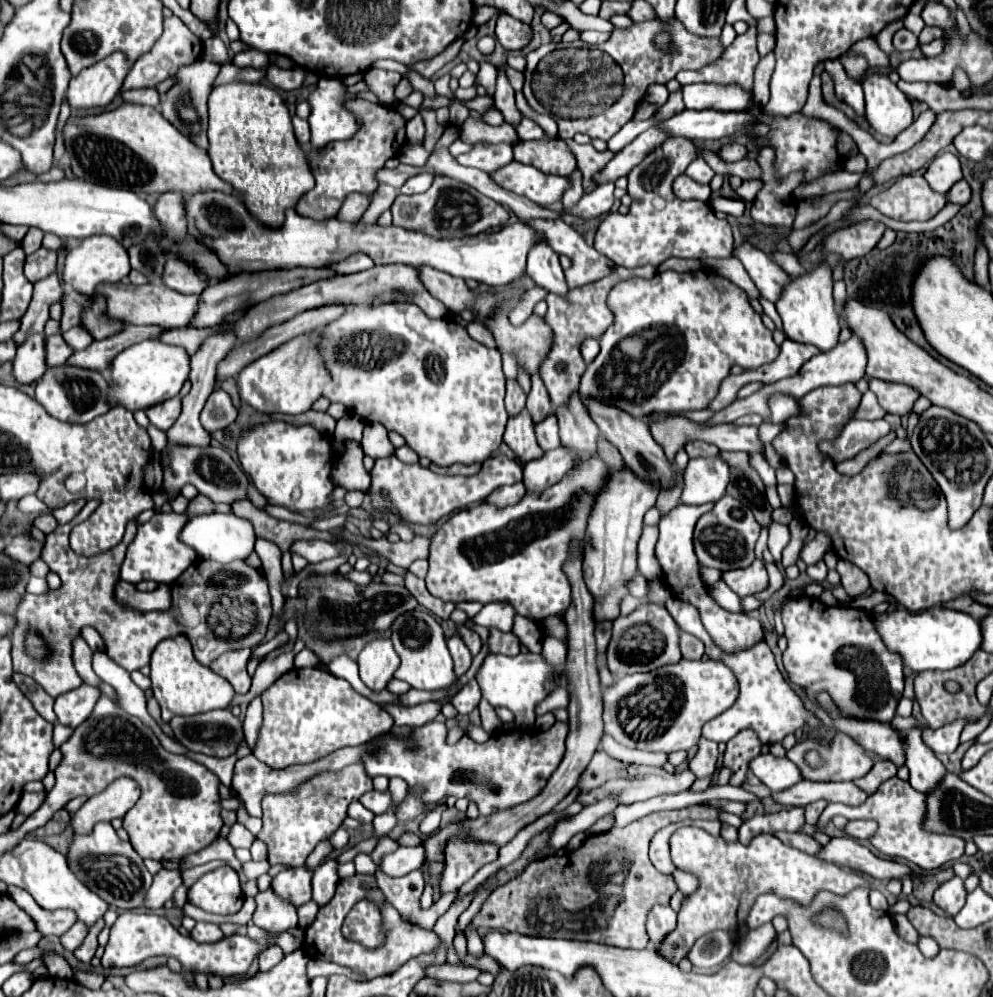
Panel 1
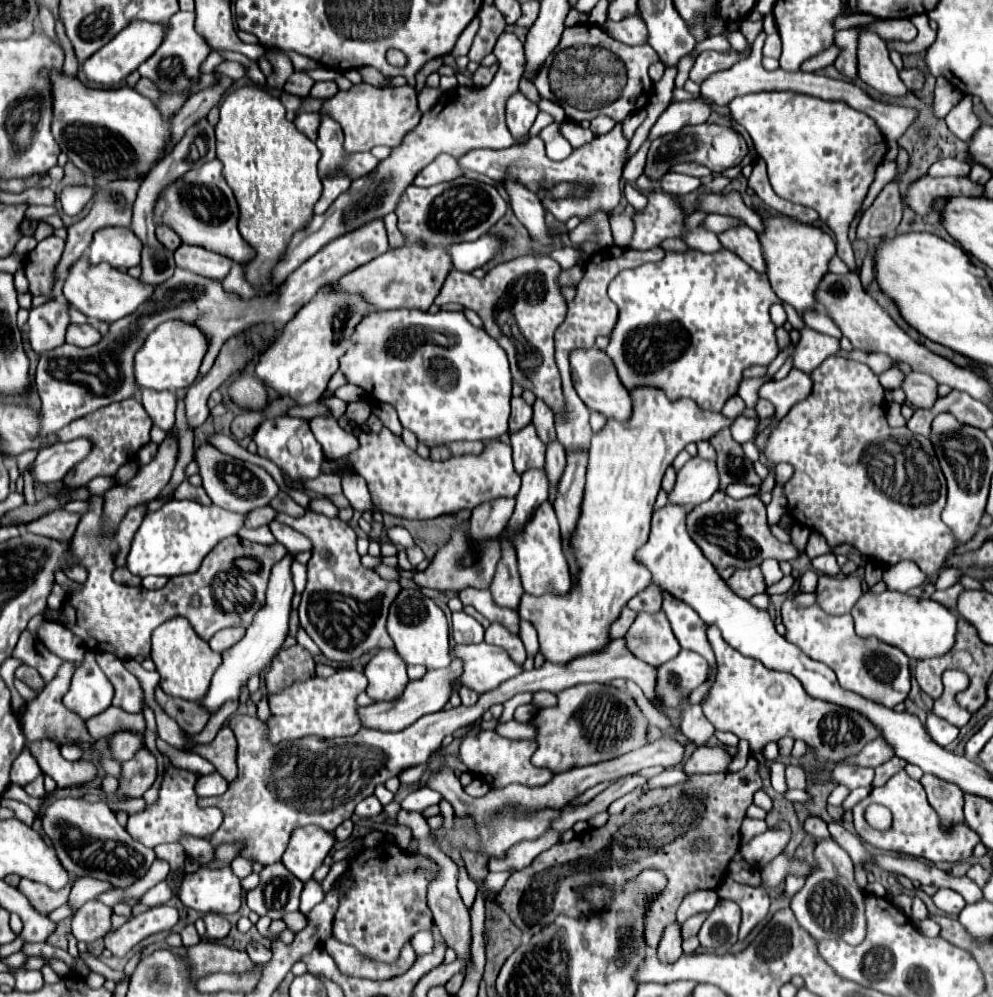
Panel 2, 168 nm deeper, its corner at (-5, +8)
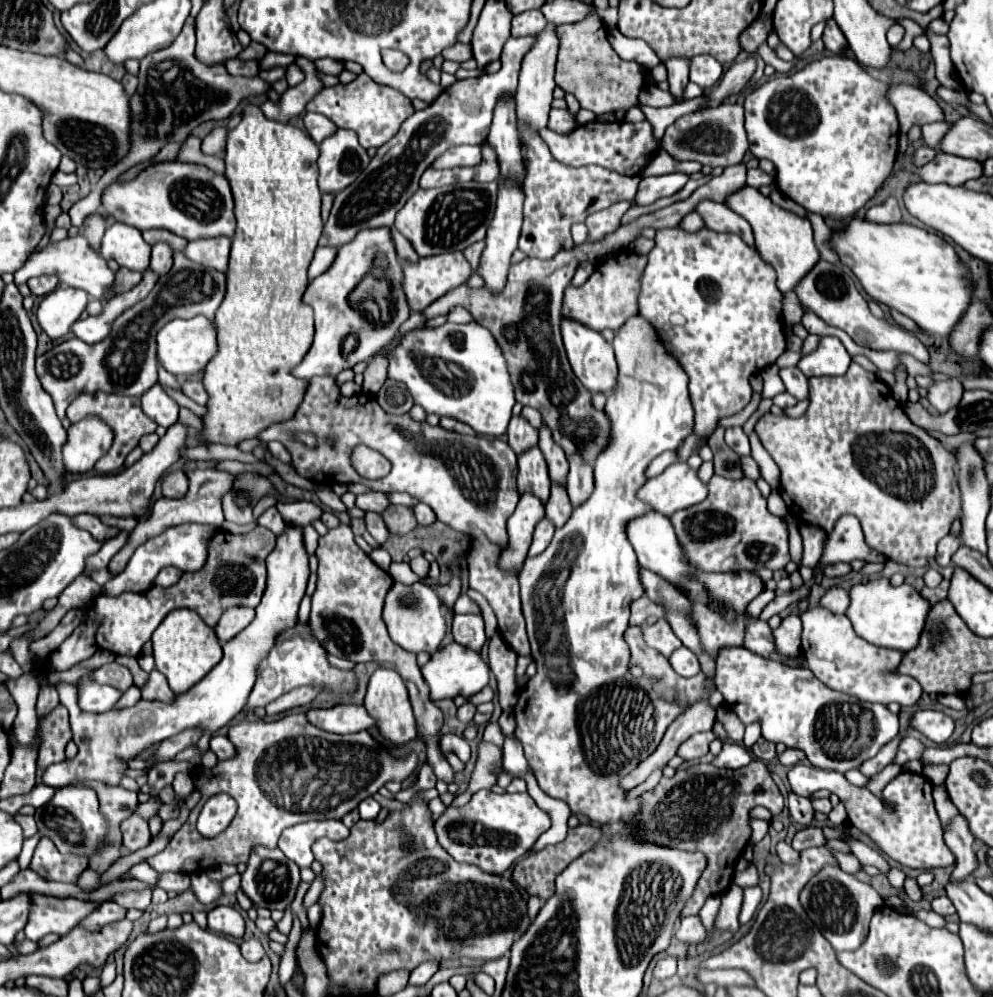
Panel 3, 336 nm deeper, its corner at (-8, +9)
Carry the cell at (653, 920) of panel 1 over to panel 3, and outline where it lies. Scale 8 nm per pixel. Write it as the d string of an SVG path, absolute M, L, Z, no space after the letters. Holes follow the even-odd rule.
M667 955L665 959L659 959L657 961L657 965L653 969L653 977L659 979L659 981L661 979L667 979L667 977L671 977L675 973L675 969L677 969L677 957Z

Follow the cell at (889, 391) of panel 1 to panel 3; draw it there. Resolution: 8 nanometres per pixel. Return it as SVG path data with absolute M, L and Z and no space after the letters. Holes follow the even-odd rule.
M957 379L935 381L927 387L927 399L939 413L955 407L955 403L959 403L959 395L963 395L963 387Z

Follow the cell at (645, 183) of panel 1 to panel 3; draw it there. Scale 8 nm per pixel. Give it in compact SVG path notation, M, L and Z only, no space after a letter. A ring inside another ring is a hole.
M723 103L715 109L703 109L679 117L667 127L661 139L661 149L665 149L677 161L699 161L703 165L729 167L741 161L741 155L729 157L729 149L733 151L731 135L743 135L743 107L737 103Z

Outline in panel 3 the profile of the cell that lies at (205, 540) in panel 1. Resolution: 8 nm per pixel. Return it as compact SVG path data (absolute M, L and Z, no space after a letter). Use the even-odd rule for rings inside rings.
M307 501L277 503L275 507L277 507L279 515L283 517L283 521L287 525L295 525L295 527L305 527L305 525L309 525L309 521L321 517L321 509L315 503L307 503Z

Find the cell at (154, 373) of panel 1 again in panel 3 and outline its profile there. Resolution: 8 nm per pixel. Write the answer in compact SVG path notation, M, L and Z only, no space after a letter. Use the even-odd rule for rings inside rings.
M197 315L193 319L173 319L157 333L157 363L175 377L191 377L205 369L217 351L217 337L211 323Z

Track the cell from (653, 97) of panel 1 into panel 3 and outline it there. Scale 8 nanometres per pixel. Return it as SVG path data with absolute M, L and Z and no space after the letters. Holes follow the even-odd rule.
M613 29L609 33L609 41L613 45L613 49L617 51L617 55L621 59L627 61L637 61L639 65L643 65L647 71L651 71L653 67L657 67L661 63L661 59L655 55L655 51L651 51L651 47L647 47L647 43L643 43L641 39L627 39L625 35L621 35L617 29Z

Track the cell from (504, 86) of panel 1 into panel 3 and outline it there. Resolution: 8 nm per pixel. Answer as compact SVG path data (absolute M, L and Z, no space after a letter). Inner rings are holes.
M527 125L517 127L521 135L521 143L525 145L525 161L527 161L527 175L523 183L525 191L525 221L519 239L519 249L527 253L527 257L537 259L551 259L561 249L571 249L571 225L583 223L587 215L601 211L617 201L633 201L639 185L639 175L623 177L619 173L611 173L599 165L587 167L567 167L551 159L549 147L543 143L537 131Z

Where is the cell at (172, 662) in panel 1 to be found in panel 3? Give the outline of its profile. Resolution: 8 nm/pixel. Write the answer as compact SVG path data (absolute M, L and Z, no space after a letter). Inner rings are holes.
M177 609L169 613L165 621L155 629L151 641L155 667L167 677L169 687L177 695L189 691L195 683L199 683L207 675L207 671L211 671L223 657L215 631L207 627L203 619L199 619L199 615L195 615L191 609Z

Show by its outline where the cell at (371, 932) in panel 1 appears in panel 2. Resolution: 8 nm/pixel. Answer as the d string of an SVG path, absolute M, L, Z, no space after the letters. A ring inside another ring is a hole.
M382 840L350 858L344 874L350 874L352 884L350 888L340 890L340 880L334 882L334 890L340 892L340 902L332 924L332 934L342 944L354 946L370 960L394 962L398 960L402 946L408 944L416 932L432 928L426 890L428 880L436 876L436 866L426 856L408 854L398 844Z

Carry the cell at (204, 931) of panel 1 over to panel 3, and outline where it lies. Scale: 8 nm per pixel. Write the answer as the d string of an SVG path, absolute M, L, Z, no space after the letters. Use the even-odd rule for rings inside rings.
M217 905L215 909L211 909L207 913L207 919L209 919L209 929L213 933L225 935L225 937L233 937L233 939L241 939L243 937L245 921L243 921L241 913L235 911L233 907Z

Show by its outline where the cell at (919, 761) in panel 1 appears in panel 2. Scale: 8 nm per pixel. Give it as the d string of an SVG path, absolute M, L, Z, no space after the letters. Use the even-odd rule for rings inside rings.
M924 774L920 782L928 794L930 806L940 816L940 826L964 822L964 792L956 784L940 780L932 774Z

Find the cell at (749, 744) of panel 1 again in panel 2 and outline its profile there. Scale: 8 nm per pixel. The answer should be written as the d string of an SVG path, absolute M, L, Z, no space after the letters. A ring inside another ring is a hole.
M748 758L744 770L730 774L696 774L692 780L670 788L654 788L642 794L638 800L626 804L626 808L610 816L610 820L602 828L588 828L578 834L570 842L558 842L550 850L540 852L530 866L512 874L506 886L498 894L498 902L510 914L514 924L524 934L536 934L544 924L550 924L558 914L568 916L586 916L590 912L590 904L586 904L574 890L578 886L586 886L590 882L606 884L614 890L620 890L630 878L640 874L644 868L658 868L668 876L668 886L662 894L658 894L646 916L646 944L656 950L658 942L664 934L664 928L676 920L676 910L682 898L694 890L716 890L726 876L728 864L740 848L740 824L744 820L746 808L752 804L752 796L762 788L762 778L758 774L756 758Z

